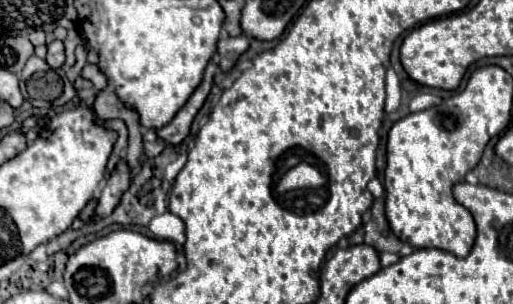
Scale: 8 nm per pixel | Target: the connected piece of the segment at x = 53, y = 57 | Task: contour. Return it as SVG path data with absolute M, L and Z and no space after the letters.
M54 39L54 41L48 45L46 63L48 63L52 69L60 69L60 67L64 67L64 43L62 43L62 41Z

